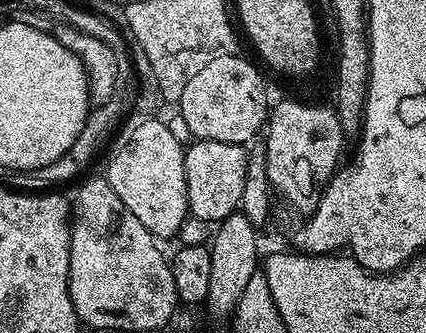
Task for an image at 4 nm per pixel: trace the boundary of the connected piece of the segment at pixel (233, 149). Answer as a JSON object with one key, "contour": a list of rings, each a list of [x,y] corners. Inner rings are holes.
{"contour":[[[198,139],[185,147],[185,172],[187,173],[187,201],[189,214],[194,219],[216,225],[241,206],[243,181],[247,181],[246,148],[240,143]]]}

